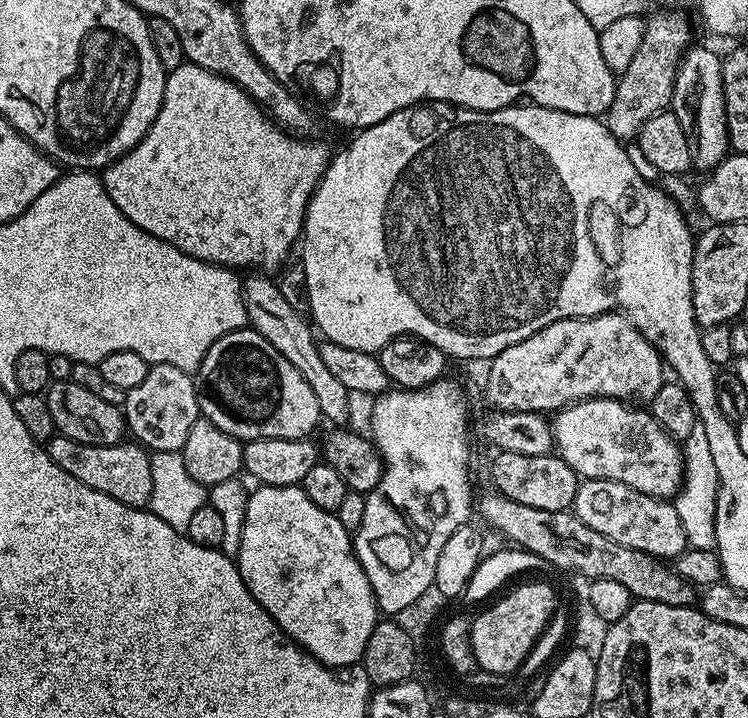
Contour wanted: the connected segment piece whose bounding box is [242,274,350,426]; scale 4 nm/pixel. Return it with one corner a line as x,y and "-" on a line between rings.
252,274
249,280
243,281
242,287
244,305
248,311
248,324
255,328
258,334
262,334
262,338
266,338
266,342
270,342
274,350
278,350
278,354
282,354
282,358
286,358
286,362
290,362
290,366
294,366
294,370
302,374
302,378
306,378
310,390
314,390
314,398
318,398
321,417
325,421
333,420
331,423
336,426
347,425
350,394
346,386
342,386
342,382
338,382
338,378
330,374
326,362
322,362
313,325
304,314
294,310
286,299
282,298
282,291
279,290
275,279
264,274

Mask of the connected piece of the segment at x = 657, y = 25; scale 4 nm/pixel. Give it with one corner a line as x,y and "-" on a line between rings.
660,12
651,21
647,21
642,34
642,46
634,54
634,62
619,73
614,90
614,102
610,102
608,111
602,119
604,125
621,142
635,141
639,136
645,120
654,114
665,111
672,103
672,91
676,81
676,72
680,61
684,59
692,40
692,28
680,12

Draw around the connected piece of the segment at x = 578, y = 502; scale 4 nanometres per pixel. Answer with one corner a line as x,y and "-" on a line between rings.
581,479
571,511
576,513
579,520
586,522
590,530
598,530
598,534
606,534
606,538
622,546
630,546
630,550
642,550
647,556
675,558
690,547
675,503
642,494
622,482

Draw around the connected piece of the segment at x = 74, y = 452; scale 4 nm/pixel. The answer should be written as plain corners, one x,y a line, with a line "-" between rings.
55,435
46,444
50,458
66,474
86,482
94,490
114,498
131,508
144,508
150,498
149,453
135,442
119,444
79,444
62,435

